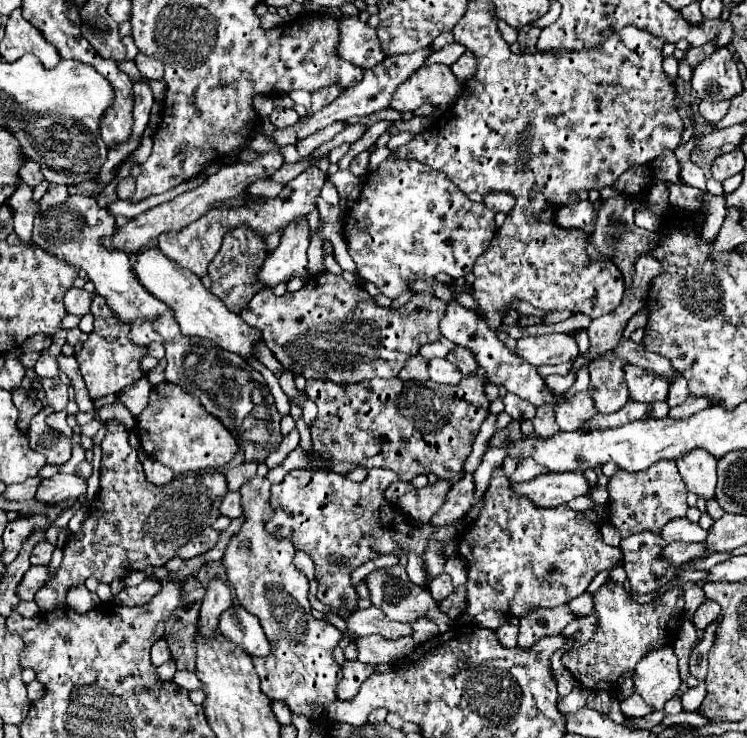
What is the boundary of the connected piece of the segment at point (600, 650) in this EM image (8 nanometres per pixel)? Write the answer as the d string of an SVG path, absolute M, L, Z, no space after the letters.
M616 582L604 584L594 594L594 604L598 612L598 630L594 638L584 646L562 654L562 664L574 674L576 682L588 690L616 688L618 678L632 672L644 654L674 642L684 612L684 596L678 588L668 590L656 604L638 604L624 586Z

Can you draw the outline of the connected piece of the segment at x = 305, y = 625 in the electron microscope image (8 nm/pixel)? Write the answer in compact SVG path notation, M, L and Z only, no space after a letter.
M256 476L240 488L246 524L238 534L232 536L226 552L224 566L228 582L232 584L240 604L256 614L272 650L266 658L252 658L254 668L262 682L262 692L270 700L282 700L288 704L292 714L312 718L312 704L332 704L338 700L336 686L342 678L342 666L334 658L334 648L342 632L326 620L312 616L308 602L308 580L294 566L294 552L290 540L278 540L264 530L264 522L270 520L270 482Z

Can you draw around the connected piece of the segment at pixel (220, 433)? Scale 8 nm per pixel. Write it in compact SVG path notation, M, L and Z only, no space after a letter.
M166 380L152 386L148 406L136 418L136 430L144 452L168 466L176 476L224 466L234 456L234 452L238 452L238 442L222 426L222 422L206 414L198 398L192 398L182 388Z

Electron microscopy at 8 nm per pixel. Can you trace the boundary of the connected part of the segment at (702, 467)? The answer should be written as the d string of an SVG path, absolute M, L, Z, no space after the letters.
M692 450L690 454L678 458L676 464L690 492L694 492L698 498L706 502L714 500L718 460L712 454L708 454L706 450Z

